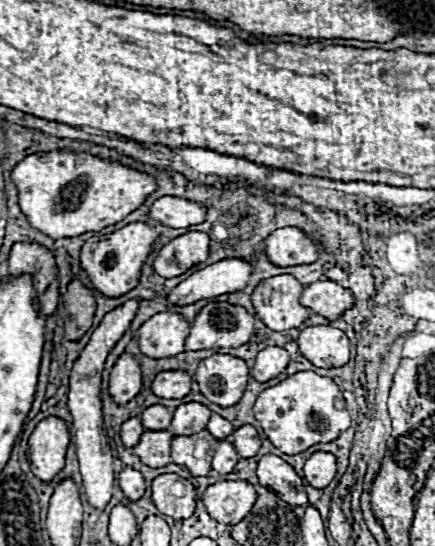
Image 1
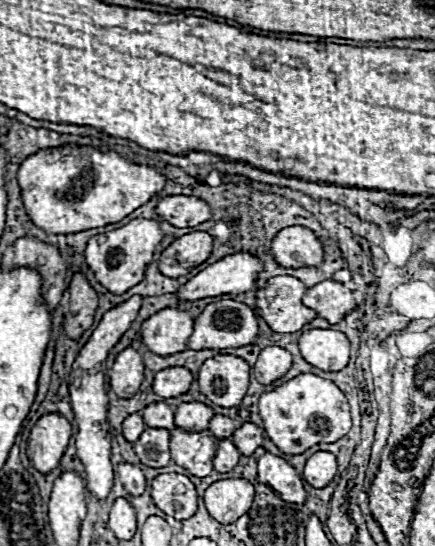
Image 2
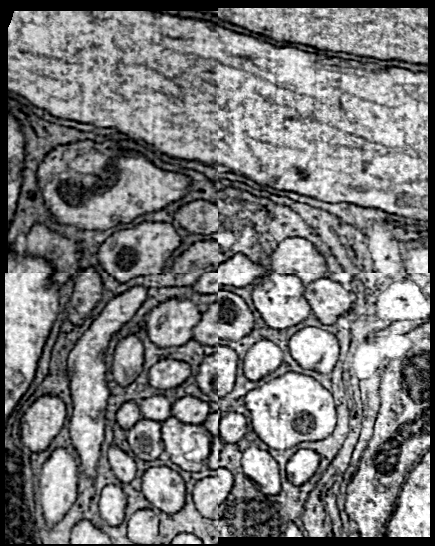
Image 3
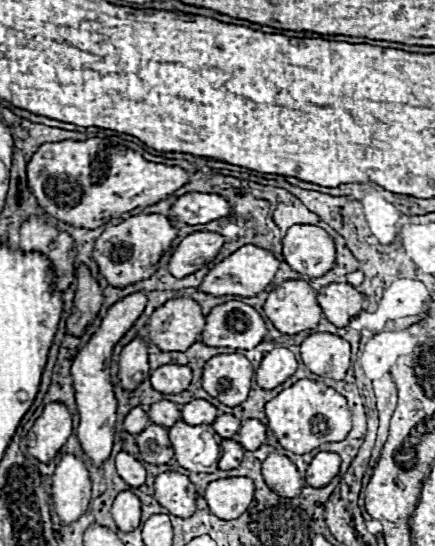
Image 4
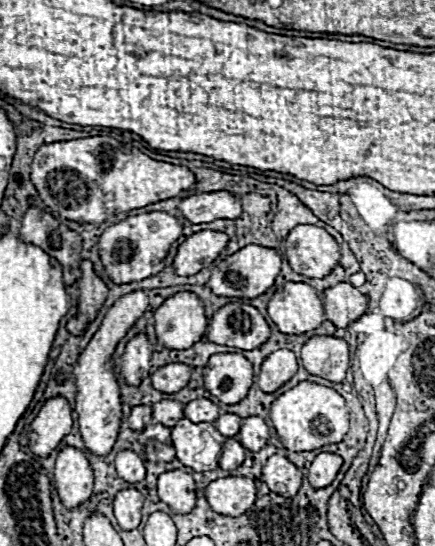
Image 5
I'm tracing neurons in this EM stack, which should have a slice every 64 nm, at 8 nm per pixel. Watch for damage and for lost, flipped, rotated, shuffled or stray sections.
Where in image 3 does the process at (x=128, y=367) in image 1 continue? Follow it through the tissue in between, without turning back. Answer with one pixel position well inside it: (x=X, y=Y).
(x=129, y=359)

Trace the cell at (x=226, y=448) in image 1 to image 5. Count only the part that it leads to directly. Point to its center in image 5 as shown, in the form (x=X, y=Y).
(x=233, y=456)

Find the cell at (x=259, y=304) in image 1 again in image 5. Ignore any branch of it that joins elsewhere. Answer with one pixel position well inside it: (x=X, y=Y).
(x=296, y=308)

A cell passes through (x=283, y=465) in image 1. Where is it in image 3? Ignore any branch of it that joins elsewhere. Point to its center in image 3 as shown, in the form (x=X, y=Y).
(x=256, y=465)

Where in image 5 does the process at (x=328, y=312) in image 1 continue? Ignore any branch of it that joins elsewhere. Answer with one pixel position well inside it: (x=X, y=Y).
(x=344, y=305)

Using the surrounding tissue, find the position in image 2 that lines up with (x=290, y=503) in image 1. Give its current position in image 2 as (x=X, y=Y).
(x=290, y=503)

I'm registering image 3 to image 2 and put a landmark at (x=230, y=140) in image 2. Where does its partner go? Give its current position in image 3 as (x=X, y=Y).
(x=231, y=149)

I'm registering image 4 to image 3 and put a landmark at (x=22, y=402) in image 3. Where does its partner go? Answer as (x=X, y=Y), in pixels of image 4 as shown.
(x=27, y=418)

